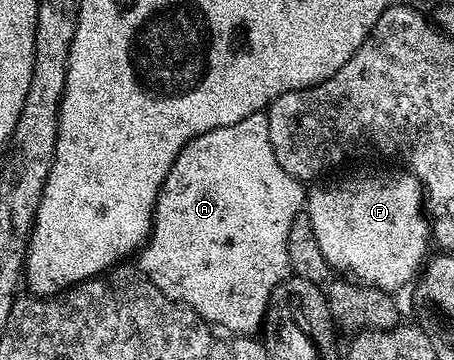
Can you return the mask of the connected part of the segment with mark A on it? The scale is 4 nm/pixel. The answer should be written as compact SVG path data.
M256 111L251 113L247 117L243 117L239 121L235 121L235 125L227 125L226 127L220 127L219 129L211 129L207 133L203 133L199 137L195 137L189 142L185 148L179 153L179 157L175 157L175 165L171 165L171 169L167 173L167 177L163 181L161 186L161 192L157 198L157 206L153 208L153 230L149 233L149 240L146 241L145 246L141 248L139 252L139 269L145 274L149 280L154 283L160 291L168 297L168 299L174 299L177 303L183 303L185 306L190 307L195 314L200 315L206 323L213 324L214 328L224 329L226 332L232 333L237 337L249 337L254 333L262 330L265 313L269 309L269 299L273 295L273 291L278 285L281 284L284 279L290 274L289 270L289 258L287 257L287 233L291 233L291 221L295 221L295 217L302 214L303 208L307 203L307 191L303 186L302 180L291 178L288 173L283 169L283 165L279 165L279 161L275 157L275 149L271 149L271 133L269 132L269 116L265 111Z

